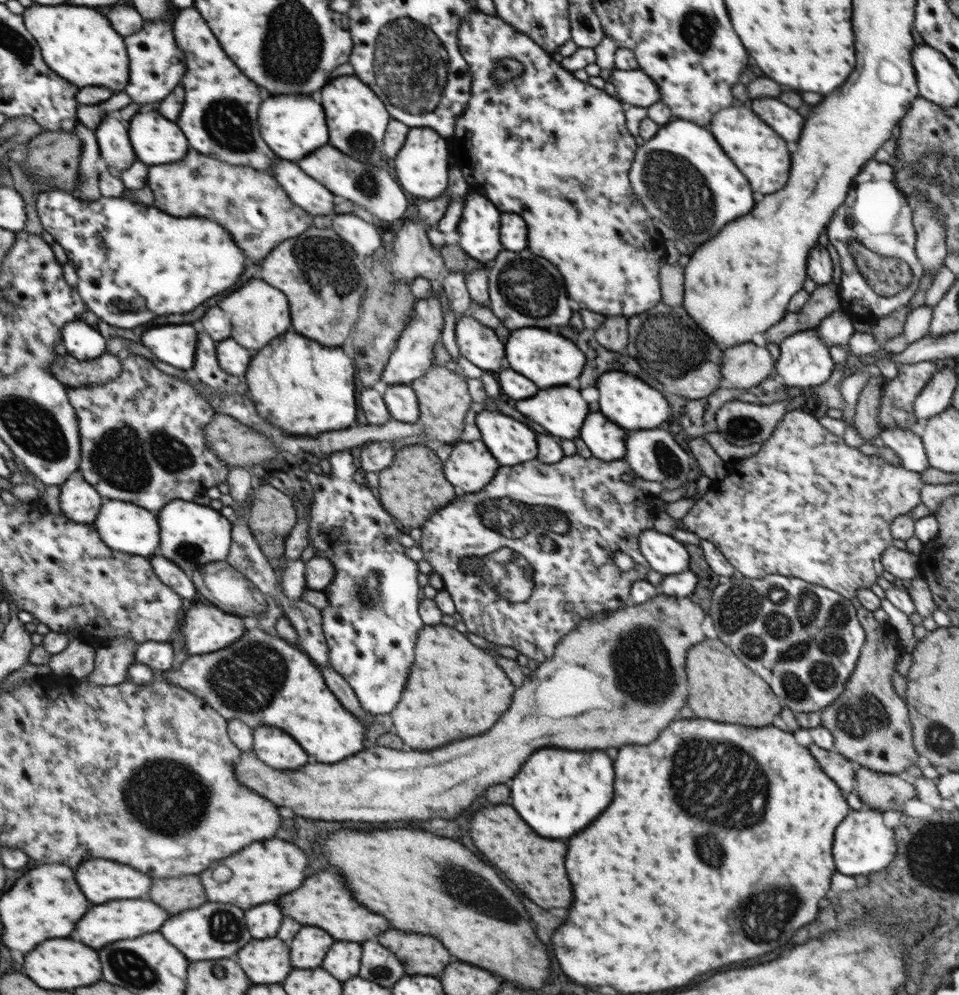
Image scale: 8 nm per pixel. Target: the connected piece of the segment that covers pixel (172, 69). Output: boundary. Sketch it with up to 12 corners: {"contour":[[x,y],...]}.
{"contour":[[172,8],[124,38],[132,103],[164,102],[189,70]]}

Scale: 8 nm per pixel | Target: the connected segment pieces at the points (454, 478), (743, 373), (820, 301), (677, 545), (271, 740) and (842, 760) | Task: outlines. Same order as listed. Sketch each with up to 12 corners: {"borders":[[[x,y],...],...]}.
{"borders":[[[481,440],[454,443],[444,474],[481,491],[499,462]],[[752,342],[722,352],[724,385],[745,391],[774,373],[767,348]],[[818,285],[798,313],[787,313],[768,329],[766,342],[806,329],[841,309],[839,289]],[[646,529],[639,549],[662,575],[689,570],[689,552],[672,535]],[[253,729],[251,750],[276,770],[308,764],[308,754],[286,732]],[[808,748],[844,793],[856,788],[856,773],[836,750]]]}

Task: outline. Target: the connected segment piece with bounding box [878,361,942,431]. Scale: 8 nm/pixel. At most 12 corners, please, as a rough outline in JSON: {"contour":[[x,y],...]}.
{"contour":[[942,362],[898,364],[885,379],[883,428],[919,430],[913,402]]}

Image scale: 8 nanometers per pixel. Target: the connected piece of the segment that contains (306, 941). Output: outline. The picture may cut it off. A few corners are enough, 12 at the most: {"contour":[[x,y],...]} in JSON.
{"contour":[[304,926],[292,940],[294,968],[318,968],[334,938]]}

